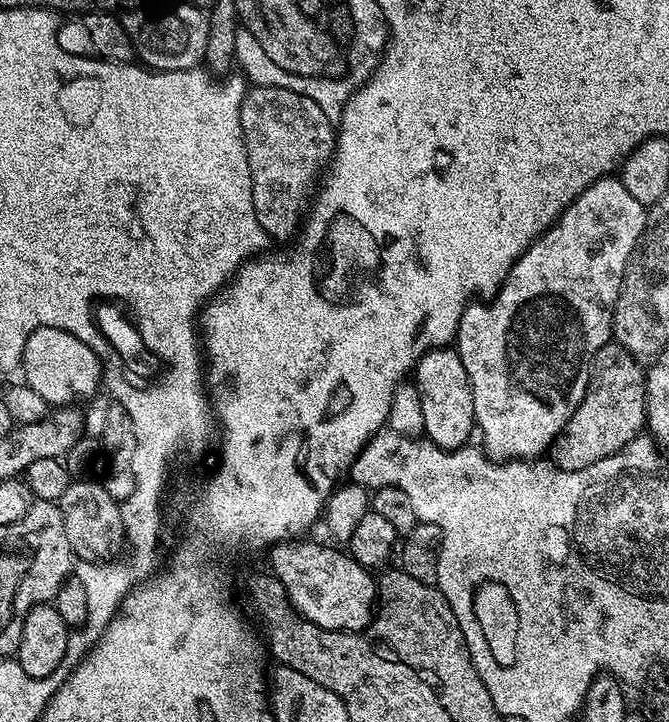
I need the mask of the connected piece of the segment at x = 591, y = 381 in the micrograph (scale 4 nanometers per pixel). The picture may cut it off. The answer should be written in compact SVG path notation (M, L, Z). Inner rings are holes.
M609 342L605 344L602 350L598 350L598 354L592 360L592 373L588 379L588 389L586 390L586 394L582 398L582 402L579 406L574 410L574 414L570 418L568 425L564 427L563 433L556 437L556 443L554 445L554 453L556 452L554 463L556 467L563 468L565 472L582 470L586 466L590 466L602 458L619 453L620 449L626 448L631 440L636 439L637 436L641 435L641 433L645 431L646 421L648 418L648 394L646 391L646 372L643 367L640 369L640 364L641 361L637 359L637 357L631 356L625 348L621 348L620 345L615 342Z

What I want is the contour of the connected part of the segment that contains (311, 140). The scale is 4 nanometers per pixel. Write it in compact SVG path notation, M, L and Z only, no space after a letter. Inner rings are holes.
M279 83L249 87L242 98L240 117L244 131L244 145L248 151L248 165L252 171L254 214L262 230L273 241L288 239L291 241L305 219L314 196L314 189L318 184L318 177L329 167L332 154L336 151L333 121L328 120L318 102L314 102L304 93L298 93L289 86L281 86Z

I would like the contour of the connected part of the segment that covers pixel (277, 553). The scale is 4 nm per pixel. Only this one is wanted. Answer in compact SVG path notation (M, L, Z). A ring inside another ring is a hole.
M309 538L282 540L271 545L271 575L285 587L296 612L323 628L359 630L372 623L377 611L377 577L347 551L315 544Z

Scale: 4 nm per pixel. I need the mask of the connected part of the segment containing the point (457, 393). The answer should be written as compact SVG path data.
M445 346L434 348L416 363L414 369L414 383L420 401L422 402L422 422L424 423L423 435L440 448L455 450L465 447L469 443L468 435L473 435L476 428L476 415L474 414L474 394L470 386L470 378L466 374L466 366L462 366L462 358L455 347Z

